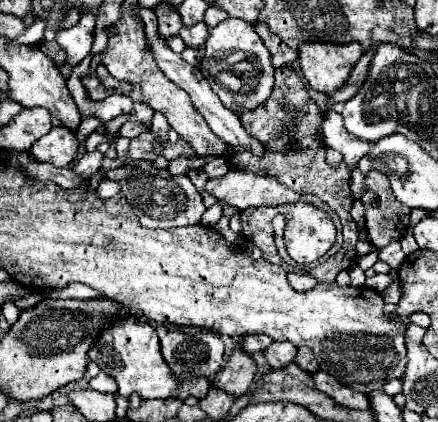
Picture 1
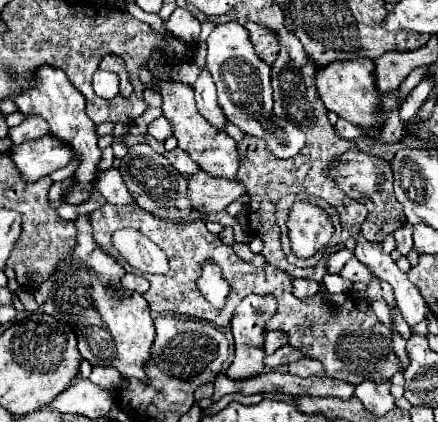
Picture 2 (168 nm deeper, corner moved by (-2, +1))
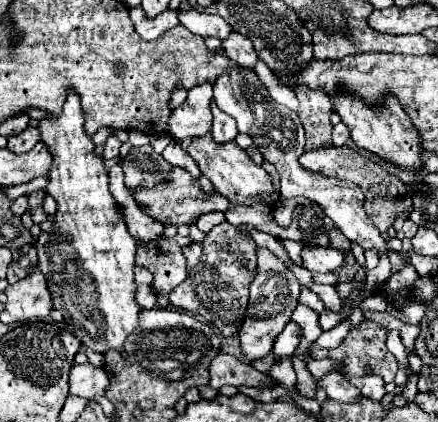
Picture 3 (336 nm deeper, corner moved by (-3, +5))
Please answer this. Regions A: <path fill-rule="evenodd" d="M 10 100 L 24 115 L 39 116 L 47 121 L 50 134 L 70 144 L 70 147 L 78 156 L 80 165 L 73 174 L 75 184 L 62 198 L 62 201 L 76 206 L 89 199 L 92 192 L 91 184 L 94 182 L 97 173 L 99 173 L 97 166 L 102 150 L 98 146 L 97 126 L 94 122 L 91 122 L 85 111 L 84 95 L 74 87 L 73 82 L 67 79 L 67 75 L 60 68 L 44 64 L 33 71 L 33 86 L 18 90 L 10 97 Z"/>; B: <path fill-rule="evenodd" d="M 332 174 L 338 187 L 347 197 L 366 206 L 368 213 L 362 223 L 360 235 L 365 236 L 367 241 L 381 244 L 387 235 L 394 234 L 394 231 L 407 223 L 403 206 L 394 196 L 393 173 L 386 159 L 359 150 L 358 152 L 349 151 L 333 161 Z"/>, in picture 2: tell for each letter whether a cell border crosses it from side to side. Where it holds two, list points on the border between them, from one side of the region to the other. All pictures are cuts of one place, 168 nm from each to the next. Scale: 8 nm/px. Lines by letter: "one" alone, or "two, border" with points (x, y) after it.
A: one
B: one

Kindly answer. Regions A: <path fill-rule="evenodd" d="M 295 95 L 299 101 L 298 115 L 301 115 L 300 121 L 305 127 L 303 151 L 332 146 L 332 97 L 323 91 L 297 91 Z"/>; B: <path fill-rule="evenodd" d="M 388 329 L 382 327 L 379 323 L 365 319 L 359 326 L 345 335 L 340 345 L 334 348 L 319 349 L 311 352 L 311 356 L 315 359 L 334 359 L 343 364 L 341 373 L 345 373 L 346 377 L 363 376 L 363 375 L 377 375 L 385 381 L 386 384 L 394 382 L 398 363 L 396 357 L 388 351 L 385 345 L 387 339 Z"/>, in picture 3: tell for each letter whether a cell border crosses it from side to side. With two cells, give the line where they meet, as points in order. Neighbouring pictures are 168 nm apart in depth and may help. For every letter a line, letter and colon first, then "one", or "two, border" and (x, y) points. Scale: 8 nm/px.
A: one
B: one

